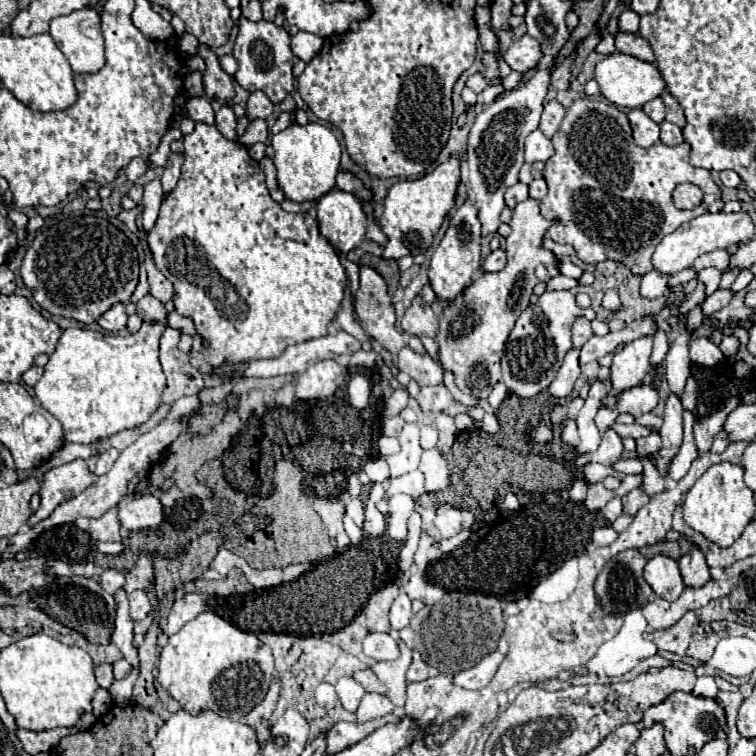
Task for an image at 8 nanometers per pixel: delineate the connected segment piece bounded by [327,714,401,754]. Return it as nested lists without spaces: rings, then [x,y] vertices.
[[[387,714],[381,718],[375,718],[371,722],[359,724],[359,722],[339,722],[335,724],[329,734],[327,734],[327,754],[335,754],[345,750],[351,744],[357,744],[359,740],[363,740],[365,736],[369,736],[373,730],[385,726],[385,724],[393,724],[399,722],[401,716],[397,714]]]

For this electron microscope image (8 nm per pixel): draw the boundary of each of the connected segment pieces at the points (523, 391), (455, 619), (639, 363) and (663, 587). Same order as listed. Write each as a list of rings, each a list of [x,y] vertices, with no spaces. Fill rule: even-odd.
[[[553,290],[539,296],[537,304],[529,304],[517,318],[515,328],[509,334],[505,356],[501,358],[503,382],[519,398],[533,398],[545,390],[557,376],[567,350],[571,350],[571,324],[577,316],[595,318],[593,308],[581,310],[575,304],[575,296],[569,290]],[[569,330],[569,334],[567,334]],[[569,336],[569,338],[567,338]],[[569,340],[569,342],[567,342]]]
[[[447,592],[443,602],[435,602],[417,612],[411,624],[399,632],[399,636],[407,646],[417,650],[429,666],[443,674],[457,674],[479,664],[497,648],[503,624],[503,610],[495,596]]]
[[[645,336],[645,338],[625,344],[613,356],[613,364],[611,364],[613,390],[623,392],[625,388],[633,388],[633,386],[641,384],[641,380],[649,368],[651,350],[653,350],[653,338]]]
[[[657,554],[655,558],[651,558],[645,566],[643,576],[649,582],[649,586],[653,588],[653,592],[669,602],[677,600],[681,596],[681,592],[685,590],[677,560],[669,558],[665,554]]]

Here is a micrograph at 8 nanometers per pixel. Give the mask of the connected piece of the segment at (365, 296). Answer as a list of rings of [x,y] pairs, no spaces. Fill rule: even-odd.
[[[361,268],[361,286],[355,294],[355,312],[365,332],[375,338],[393,356],[393,364],[397,364],[397,354],[405,348],[405,342],[401,332],[395,330],[395,310],[387,294],[387,284],[373,268]]]

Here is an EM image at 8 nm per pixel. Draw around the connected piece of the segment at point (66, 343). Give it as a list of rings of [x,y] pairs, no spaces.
[[[143,322],[141,330],[129,336],[107,336],[85,328],[63,330],[33,390],[41,406],[63,424],[67,442],[89,444],[149,420],[165,386],[159,364],[159,340],[165,328],[161,322]]]

